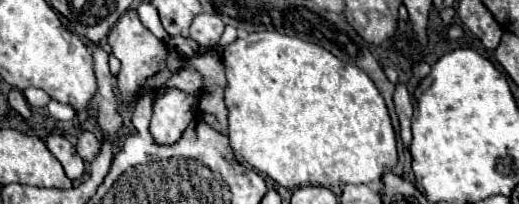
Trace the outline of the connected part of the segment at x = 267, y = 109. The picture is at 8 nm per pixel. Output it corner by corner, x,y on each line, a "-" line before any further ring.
255,31
251,35
247,35
245,39
235,39
231,45
225,47
223,53
223,65
225,65
225,77
227,77
227,87
225,87
225,105
229,111
229,141
231,147
235,151
237,157
241,157
243,161
247,161
251,167
255,167
259,173
269,175
273,181
277,181
283,187
299,187
299,185
335,185
335,183
373,183
379,181
385,167
393,169
397,165
397,147
395,147
395,131
385,107
383,97
379,95
377,87
373,85
373,81
355,65
339,61
333,53
329,53
327,49
315,45
315,43
307,43
301,41
297,37
289,37
277,31

